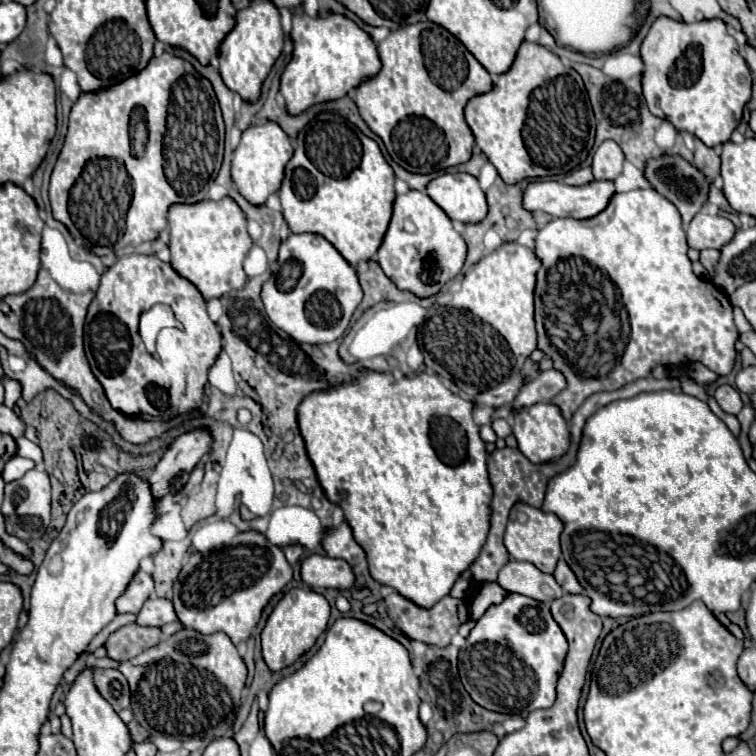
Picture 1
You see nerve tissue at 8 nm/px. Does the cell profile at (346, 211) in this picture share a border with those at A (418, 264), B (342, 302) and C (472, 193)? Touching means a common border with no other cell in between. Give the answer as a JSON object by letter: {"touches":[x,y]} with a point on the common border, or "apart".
{"A":{"touches":[387,226]},"B":{"touches":[329,242]},"C":"apart"}

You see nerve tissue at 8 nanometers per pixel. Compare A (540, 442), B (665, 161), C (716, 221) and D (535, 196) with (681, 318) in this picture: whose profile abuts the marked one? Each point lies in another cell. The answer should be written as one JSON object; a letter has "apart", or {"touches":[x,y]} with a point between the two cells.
{"A":{"touches":[560,411]},"B":{"touches":[669,202]},"C":{"touches":[686,237]},"D":{"touches":[590,216]}}

